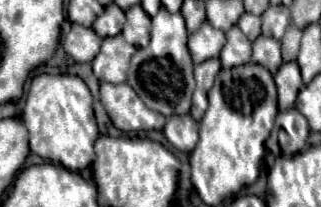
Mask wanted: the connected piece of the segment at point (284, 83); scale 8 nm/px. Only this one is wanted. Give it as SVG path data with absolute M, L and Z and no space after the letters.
M283 62L279 72L275 74L275 84L277 84L277 94L279 94L279 110L285 112L293 108L295 98L303 86L299 66L295 62Z

